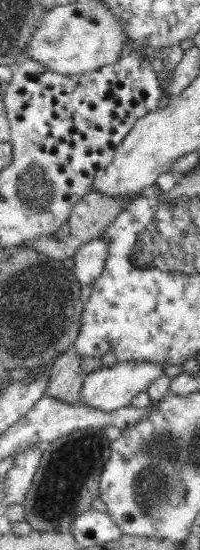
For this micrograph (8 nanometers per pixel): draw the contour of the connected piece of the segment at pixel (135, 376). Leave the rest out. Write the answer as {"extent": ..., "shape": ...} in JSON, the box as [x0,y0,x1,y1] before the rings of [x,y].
{"extent":[80,361,164,413],"shape":[[[126,361],[118,362],[112,368],[93,371],[84,378],[80,403],[106,413],[131,405],[132,399],[138,393],[146,392],[146,389],[154,383],[154,380],[164,374],[163,369],[155,362]]]}

